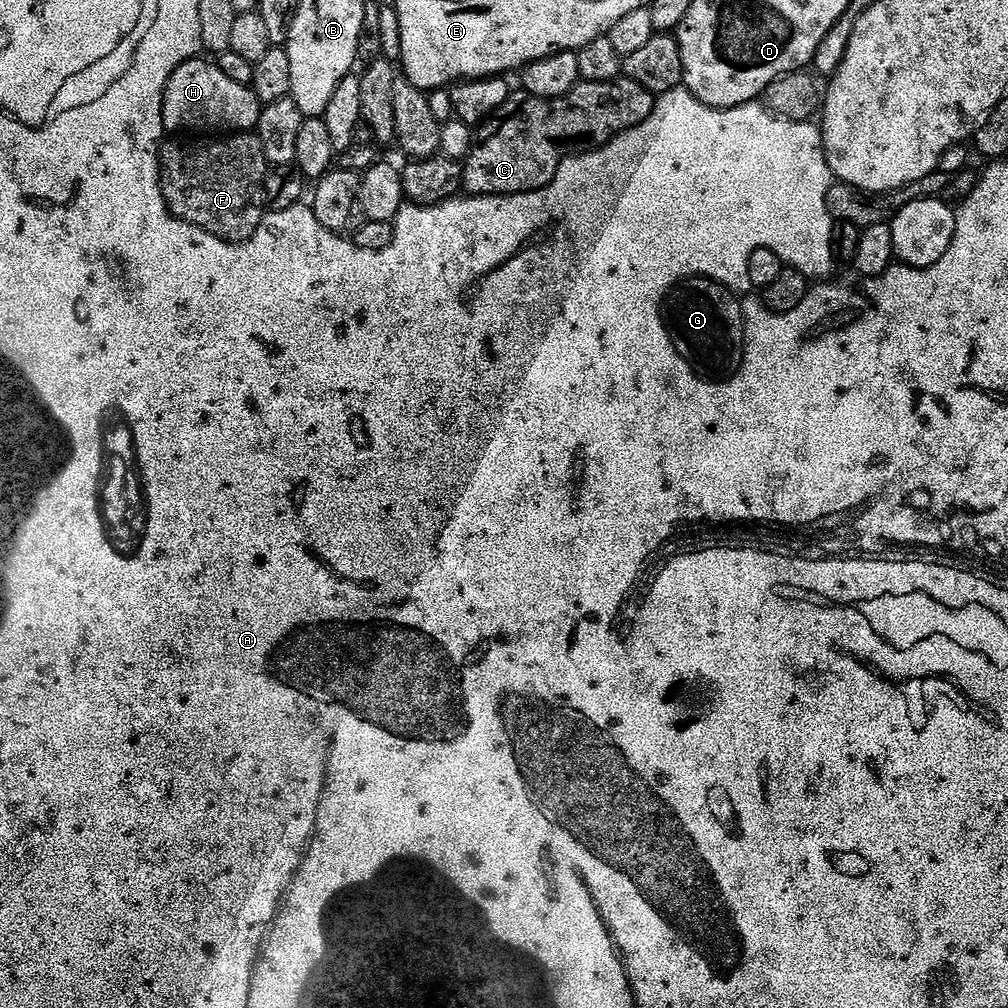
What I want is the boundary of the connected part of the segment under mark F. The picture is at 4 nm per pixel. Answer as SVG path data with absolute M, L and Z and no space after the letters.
M252 132L227 137L228 145L213 148L192 148L172 138L160 146L160 189L168 211L177 220L185 220L205 228L219 240L242 244L256 233L256 227L266 215L264 179L270 165L260 141Z

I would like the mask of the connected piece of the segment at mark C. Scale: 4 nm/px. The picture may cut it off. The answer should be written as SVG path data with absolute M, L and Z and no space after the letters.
M627 78L610 82L586 80L576 84L570 94L553 100L527 94L521 97L521 100L509 98L504 103L503 115L493 119L481 136L479 133L478 143L463 159L462 188L468 196L513 196L536 192L556 177L560 163L570 150L604 147L615 136L646 122L657 102L657 97L646 90L646 86L638 86L638 82Z

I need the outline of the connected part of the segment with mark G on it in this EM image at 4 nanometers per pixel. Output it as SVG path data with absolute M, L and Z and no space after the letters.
M694 276L673 284L664 298L662 311L668 337L680 357L701 374L720 378L735 373L744 360L744 310L735 294L727 284Z

